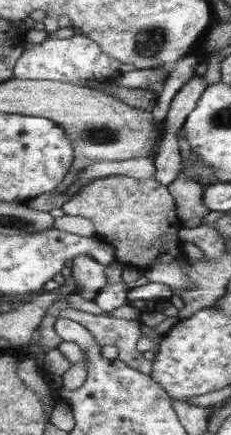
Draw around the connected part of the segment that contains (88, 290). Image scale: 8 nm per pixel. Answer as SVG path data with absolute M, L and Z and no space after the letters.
M81 255L71 264L73 277L84 298L94 301L99 292L109 283L108 266L99 263L91 255Z

